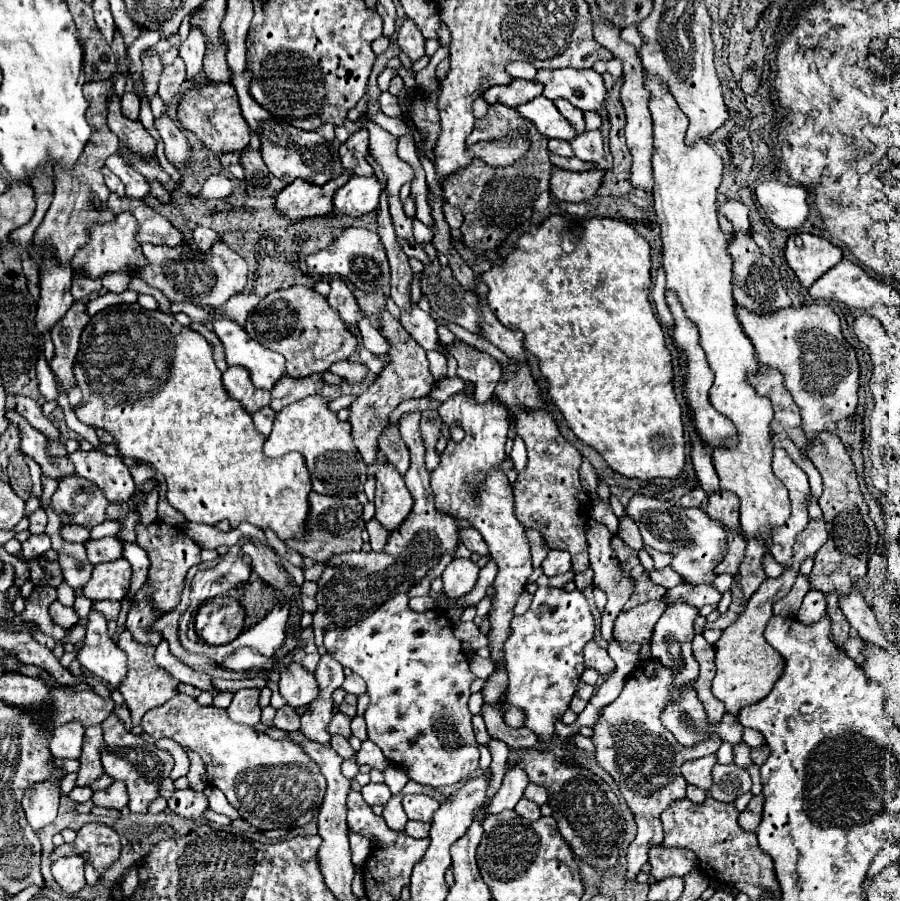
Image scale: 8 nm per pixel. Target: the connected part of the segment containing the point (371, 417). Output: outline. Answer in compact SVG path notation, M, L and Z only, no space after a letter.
M386 308L382 310L382 316L380 316L380 330L392 342L392 348L388 352L390 362L386 364L384 372L378 374L376 382L370 388L366 388L352 402L350 418L348 418L348 422L352 426L352 440L354 440L356 450L360 452L366 466L372 466L376 462L376 458L378 458L378 436L386 428L392 410L398 404L402 404L404 400L426 396L430 392L430 388L434 386L434 378L432 378L430 368L428 368L426 352L418 346L416 340L412 340L412 336L402 328L402 324L388 314Z

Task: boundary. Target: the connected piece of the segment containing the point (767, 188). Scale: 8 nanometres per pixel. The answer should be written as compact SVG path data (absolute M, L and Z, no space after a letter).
M778 180L762 182L756 186L756 198L766 218L784 230L800 228L810 214L808 190L804 186L790 186Z

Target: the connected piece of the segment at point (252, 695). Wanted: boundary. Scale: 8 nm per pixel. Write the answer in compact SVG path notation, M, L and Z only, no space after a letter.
M258 688L238 690L234 694L232 704L228 706L228 716L234 722L256 726L260 722L260 712L262 712L262 708L258 704L258 696L260 696L260 690Z

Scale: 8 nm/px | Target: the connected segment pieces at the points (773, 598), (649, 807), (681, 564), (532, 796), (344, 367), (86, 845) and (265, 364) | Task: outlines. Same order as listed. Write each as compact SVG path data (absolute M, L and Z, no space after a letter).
M822 518L810 520L806 530L800 532L800 536L796 538L796 544L794 544L794 550L792 550L792 564L784 570L782 576L764 580L764 584L748 600L742 616L732 626L728 626L722 632L720 640L714 644L718 672L716 672L716 678L714 678L714 684L712 684L712 692L718 700L724 702L726 712L736 716L744 706L762 700L772 690L774 682L780 678L782 668L784 668L784 660L766 644L762 632L764 632L768 620L772 618L774 602L778 602L780 598L784 598L792 590L794 580L798 576L798 570L800 570L800 564L806 558L814 558L818 548L826 540L828 540L828 530L824 528L824 520Z
M640 660L636 670L628 676L622 694L600 710L598 722L592 726L592 742L596 746L598 764L616 780L628 808L632 810L638 830L628 846L628 866L626 880L634 880L640 868L648 862L648 850L654 844L660 844L664 838L660 814L678 798L686 796L686 780L680 772L682 762L688 758L702 758L714 754L722 740L714 734L708 734L696 748L684 748L676 738L660 724L660 712L672 702L674 692L680 686L674 686L672 668L660 664L660 660Z
M636 494L628 506L626 512L636 520L640 534L644 538L644 544L648 548L654 548L658 552L670 552L678 556L678 574L682 580L690 586L700 586L700 584L712 584L716 574L714 568L720 560L724 560L724 552L728 552L728 542L726 542L726 530L724 524L712 520L704 510L700 508L682 508L676 504L670 504L666 500L650 498Z
M530 784L530 786L526 788L524 796L526 796L528 800L536 802L536 804L544 804L544 802L548 802L548 794L546 794L546 790L544 790L542 786L536 786L536 784Z
M342 360L342 362L336 362L330 366L330 372L332 374L338 374L340 378L344 378L348 384L360 384L364 382L366 374L370 372L364 364L358 364L358 362L350 362L350 360Z
M92 822L92 824L84 824L76 832L76 840L72 844L62 844L54 848L50 854L50 862L56 862L58 858L64 856L86 852L88 864L92 864L92 868L98 874L104 874L120 858L120 850L122 846L120 846L118 832L108 824Z
M214 320L214 332L224 344L228 366L244 366L250 372L252 384L260 390L272 390L286 374L284 356L262 348L248 332L232 320Z

